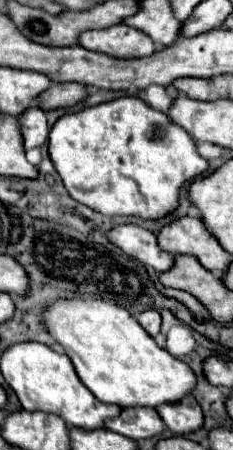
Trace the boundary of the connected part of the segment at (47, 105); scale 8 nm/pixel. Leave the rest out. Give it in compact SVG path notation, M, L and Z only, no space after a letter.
M52 83L48 91L40 95L40 99L34 99L32 105L42 107L44 111L50 109L66 109L74 107L76 103L86 99L86 85L82 83Z

